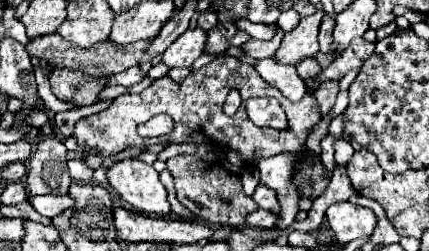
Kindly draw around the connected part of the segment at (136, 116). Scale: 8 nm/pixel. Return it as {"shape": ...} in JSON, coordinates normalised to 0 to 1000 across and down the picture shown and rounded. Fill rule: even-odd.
{"shape":[[[510,219],[487,259],[455,275],[422,331],[408,331],[399,307],[385,299],[385,307],[357,323],[357,339],[343,347],[324,378],[282,378],[282,386],[263,394],[259,426],[249,426],[245,442],[231,442],[221,458],[184,474],[175,490],[170,546],[179,554],[179,578],[193,602],[226,594],[226,610],[235,625],[273,618],[277,602],[310,586],[310,578],[338,586],[338,578],[361,578],[361,570],[385,570],[385,562],[399,562],[399,570],[506,570],[529,602],[534,594],[557,602],[571,657],[580,649],[580,673],[594,673],[594,657],[613,625],[636,625],[636,618],[669,610],[669,602],[702,610],[711,594],[706,570],[711,570],[720,522],[730,514],[730,498],[744,474],[748,474],[744,410],[725,371],[716,371],[711,394],[683,410],[683,402],[664,394],[627,331],[618,331],[618,315],[608,315],[608,299],[599,299],[599,283],[580,251],[552,243],[552,227]],[[538,355],[552,355],[562,371],[562,426],[543,466],[529,466],[520,450],[520,394],[534,378]],[[580,386],[641,386],[641,394],[650,394],[655,426],[669,450],[674,506],[650,522],[650,514],[632,514],[632,506],[590,498],[571,450],[571,402]],[[371,450],[389,450],[403,466],[403,522],[394,538],[380,538],[366,554],[324,546],[319,498],[347,482],[352,466],[371,458]]]}

